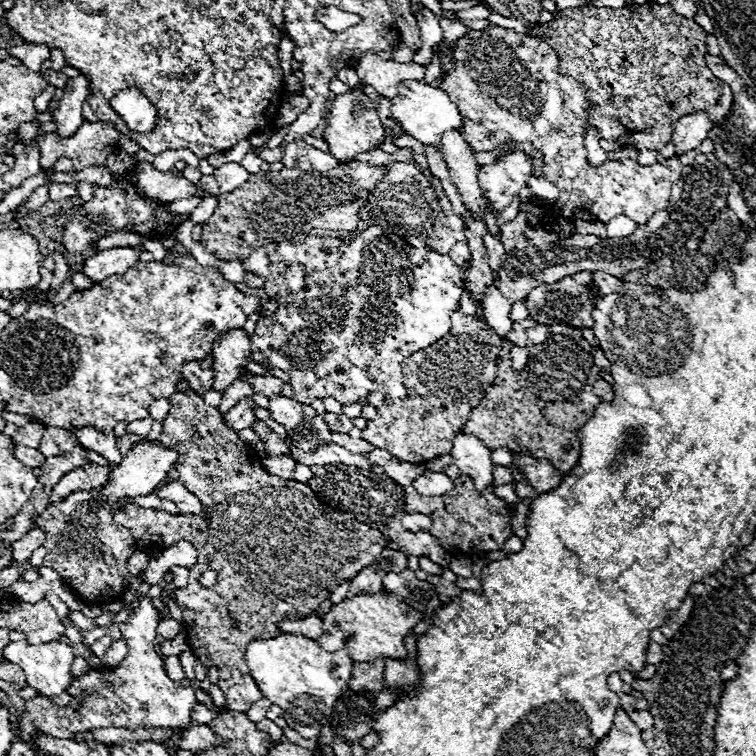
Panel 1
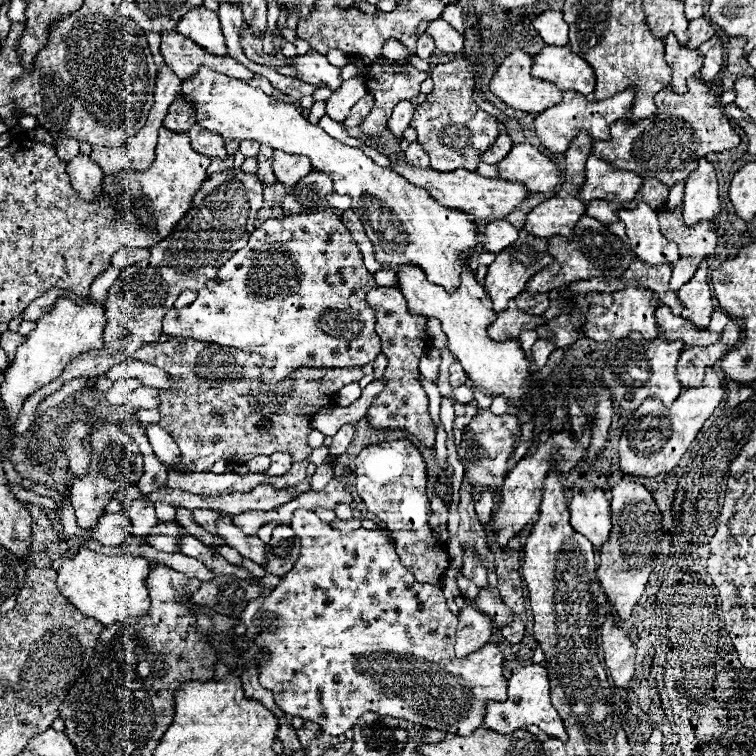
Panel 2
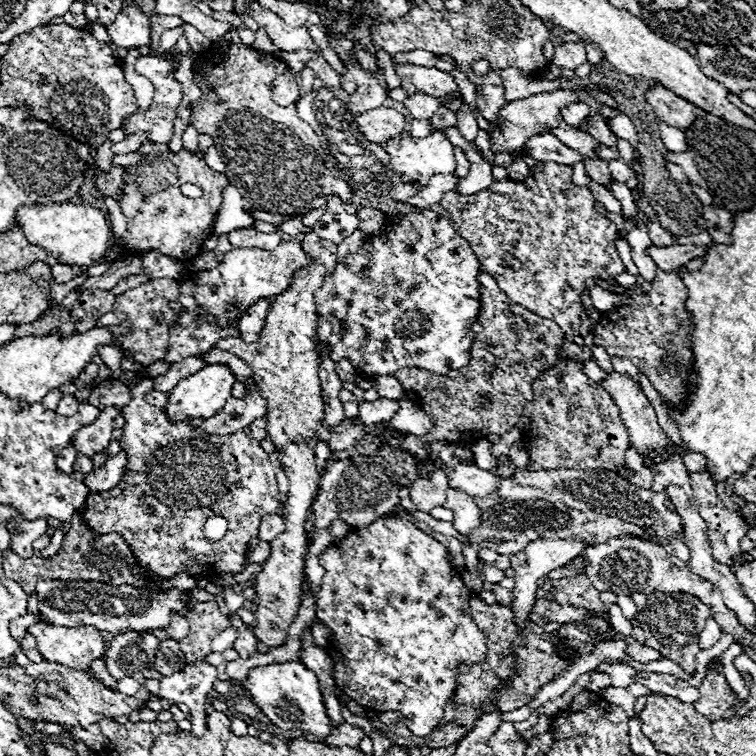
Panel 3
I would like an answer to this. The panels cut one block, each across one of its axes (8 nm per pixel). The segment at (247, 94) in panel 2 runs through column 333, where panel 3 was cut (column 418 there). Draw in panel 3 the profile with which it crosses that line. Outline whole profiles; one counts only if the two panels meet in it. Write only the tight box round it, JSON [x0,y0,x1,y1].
[384,132,456,188]

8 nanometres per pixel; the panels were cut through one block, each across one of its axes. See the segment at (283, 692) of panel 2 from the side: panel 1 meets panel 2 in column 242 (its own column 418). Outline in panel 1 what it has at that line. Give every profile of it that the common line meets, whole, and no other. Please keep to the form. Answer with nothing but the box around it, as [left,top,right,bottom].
[318,590,422,662]

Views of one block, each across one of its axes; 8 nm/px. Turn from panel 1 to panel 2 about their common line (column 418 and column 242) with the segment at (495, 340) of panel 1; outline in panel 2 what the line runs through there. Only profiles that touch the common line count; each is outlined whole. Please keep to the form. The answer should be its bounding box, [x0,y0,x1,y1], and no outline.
[136,338,364,472]

